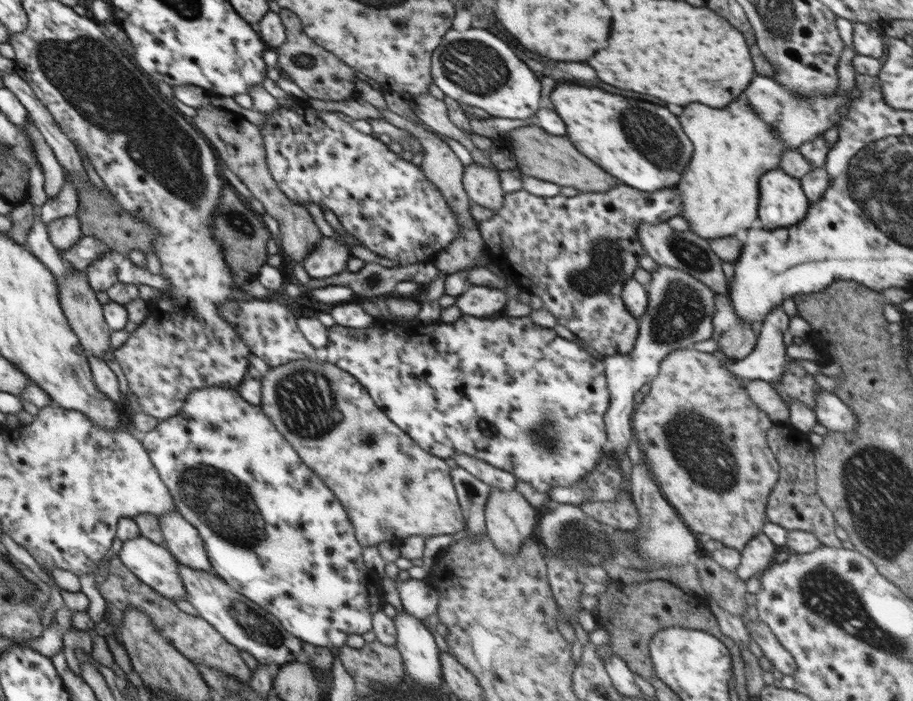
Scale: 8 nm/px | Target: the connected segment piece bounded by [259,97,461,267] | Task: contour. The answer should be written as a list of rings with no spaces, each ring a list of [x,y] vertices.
[[[296,97],[278,99],[277,109],[263,115],[265,121],[259,131],[263,138],[266,164],[282,193],[297,205],[314,202],[321,209],[334,212],[345,230],[372,252],[403,267],[432,260],[461,235],[461,226],[449,202],[425,177],[421,167],[390,151],[389,145],[376,135],[358,131],[322,104]]]

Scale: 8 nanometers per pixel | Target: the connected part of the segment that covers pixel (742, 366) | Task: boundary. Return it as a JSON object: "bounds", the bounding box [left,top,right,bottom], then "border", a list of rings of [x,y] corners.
{"bounds":[720,305,791,384],"border":[[[782,305],[771,308],[770,312],[766,313],[765,319],[758,326],[758,342],[754,347],[754,350],[745,356],[742,360],[735,362],[720,361],[722,367],[728,370],[731,374],[734,374],[736,378],[746,380],[763,380],[770,384],[777,383],[787,369],[789,359],[787,356],[787,346],[782,341],[784,332],[788,330],[788,323],[790,322],[791,316],[788,316]]]}

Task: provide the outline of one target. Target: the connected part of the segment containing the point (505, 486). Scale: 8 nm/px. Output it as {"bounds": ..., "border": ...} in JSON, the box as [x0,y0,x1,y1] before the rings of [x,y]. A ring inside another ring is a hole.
{"bounds":[452,453,517,490],"border":[[[458,453],[452,457],[458,466],[467,470],[472,476],[485,482],[491,488],[499,488],[500,490],[512,490],[515,488],[517,478],[510,472],[506,472],[500,468],[496,468],[484,461],[474,459],[463,453]]]}

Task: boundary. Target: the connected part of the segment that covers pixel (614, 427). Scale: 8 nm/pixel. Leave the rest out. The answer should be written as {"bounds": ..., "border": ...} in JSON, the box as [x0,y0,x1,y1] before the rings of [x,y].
{"bounds":[604,266,716,458],"border":[[[659,266],[657,270],[651,273],[651,281],[646,290],[649,296],[646,312],[638,318],[639,333],[634,343],[634,348],[628,354],[617,354],[616,356],[605,356],[605,375],[607,388],[610,391],[610,405],[604,418],[607,439],[612,444],[612,454],[616,458],[622,457],[627,453],[628,444],[635,440],[632,429],[632,416],[635,411],[634,395],[639,389],[652,382],[658,374],[660,361],[673,350],[695,348],[702,346],[705,340],[713,335],[713,316],[715,311],[716,293],[696,280],[690,273],[678,270],[677,268],[668,268]]]}

